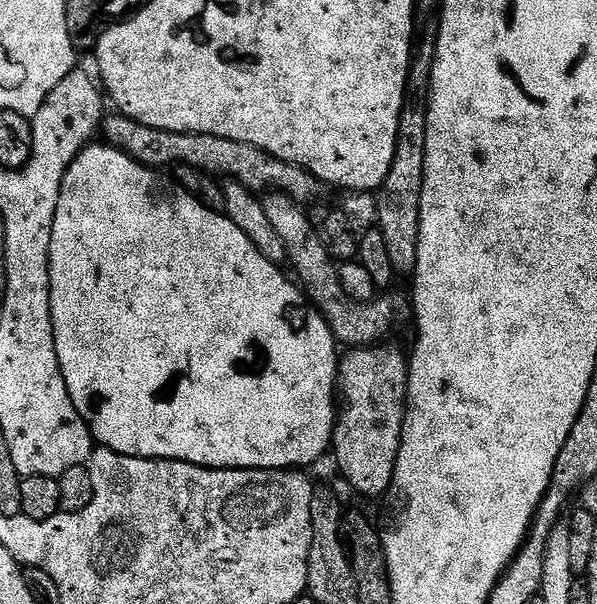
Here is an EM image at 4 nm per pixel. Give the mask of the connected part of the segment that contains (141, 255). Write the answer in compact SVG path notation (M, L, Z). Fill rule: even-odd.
M87 144L74 157L74 161L68 167L68 171L62 180L60 187L60 199L56 203L56 215L52 223L52 243L50 244L50 323L54 328L54 347L56 359L62 372L62 378L66 384L66 390L70 396L70 402L76 407L78 416L82 422L90 428L90 436L101 448L111 449L120 455L129 457L147 457L148 459L164 459L165 461L183 461L199 465L205 469L293 469L301 470L302 465L314 465L322 456L327 456L334 440L334 423L336 420L336 380L340 349L334 340L334 332L330 330L330 324L325 317L314 308L308 300L305 292L289 276L285 277L276 266L270 262L271 258L257 249L252 241L232 223L232 219L226 217L225 212L216 209L205 209L191 193L184 192L177 184L165 185L157 177L155 170L149 165L141 165L127 153L115 147L106 145Z

